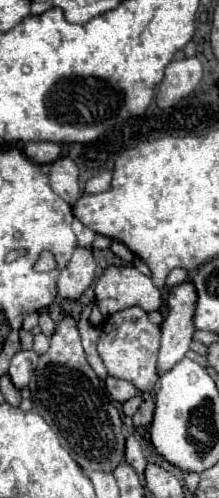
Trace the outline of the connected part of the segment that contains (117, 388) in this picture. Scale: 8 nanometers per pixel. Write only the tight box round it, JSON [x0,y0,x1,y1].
[106,377,138,403]

